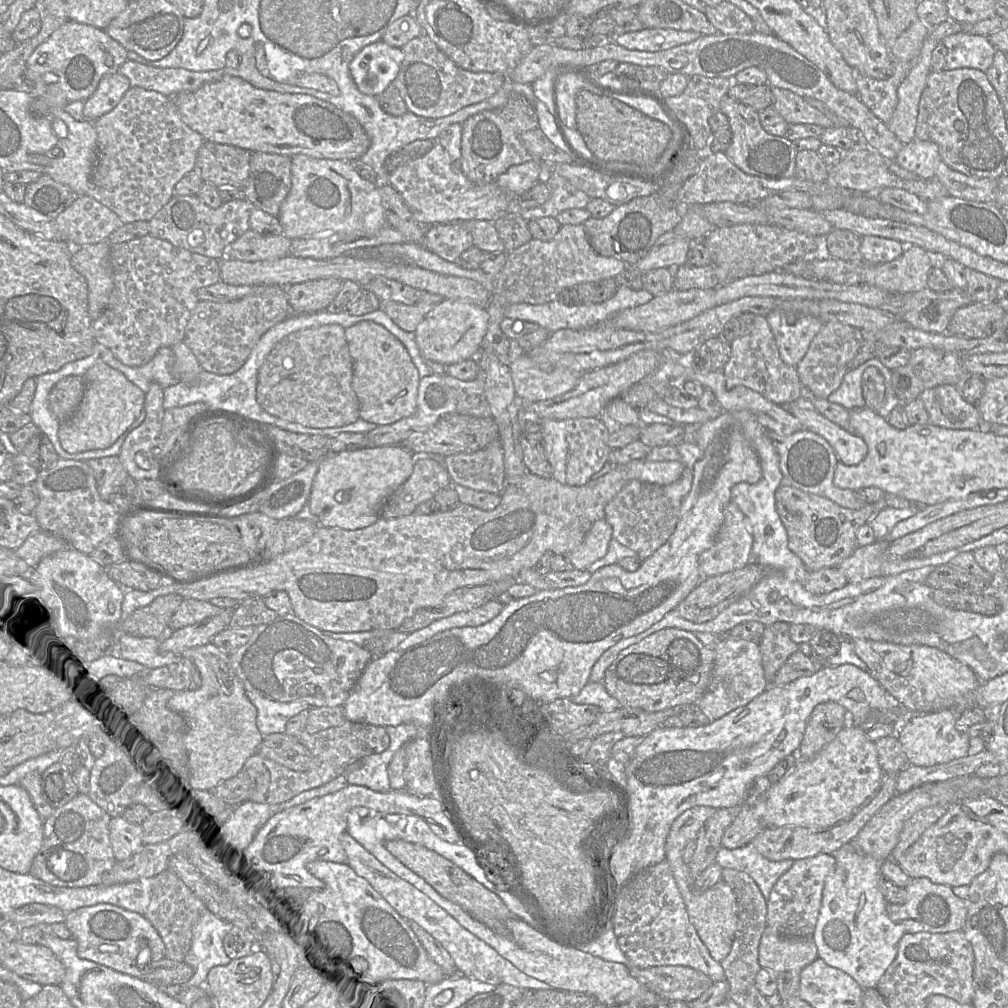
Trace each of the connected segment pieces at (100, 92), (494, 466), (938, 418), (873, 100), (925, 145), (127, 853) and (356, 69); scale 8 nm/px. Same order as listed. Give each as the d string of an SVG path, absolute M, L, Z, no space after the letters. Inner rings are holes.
M118 71L103 76L93 94L84 101L85 119L96 121L110 112L130 87L129 79Z
M499 439L478 451L450 454L443 458L452 483L477 491L502 492L505 486L505 466Z
M946 384L926 389L920 398L933 425L949 429L976 429L986 425L981 421L978 407L962 397L959 386Z
M893 60L893 73L884 80L856 73L857 96L868 109L887 124L898 103L897 89L912 68L912 63Z
M914 139L903 145L895 160L899 166L915 173L919 178L931 179L934 178L941 157L936 143Z
M123 816L111 818L109 837L116 861L128 859L144 845L142 825L129 822Z
M382 40L360 50L349 65L353 81L365 95L378 96L397 77L404 52Z

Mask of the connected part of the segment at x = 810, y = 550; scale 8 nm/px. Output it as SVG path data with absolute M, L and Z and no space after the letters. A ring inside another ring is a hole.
M787 482L777 488L775 502L776 510L787 531L788 547L809 571L838 567L858 546L856 532L859 527L869 523L887 507L885 497L874 503L866 503L859 510L852 510L826 497L802 491Z

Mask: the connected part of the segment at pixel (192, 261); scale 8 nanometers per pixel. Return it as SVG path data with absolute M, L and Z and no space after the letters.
M150 234L111 245L110 263L114 286L106 308L94 321L95 341L108 348L121 363L130 367L145 365L160 348L172 347L183 341L191 312L199 302L197 290L221 281L218 259L191 252Z

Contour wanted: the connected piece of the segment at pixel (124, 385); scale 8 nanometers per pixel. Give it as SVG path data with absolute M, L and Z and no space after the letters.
M97 361L84 375L85 393L75 412L68 420L60 422L58 437L62 448L68 453L80 453L90 450L100 450L112 446L129 426L139 417L144 409L145 393L129 381L120 371Z

